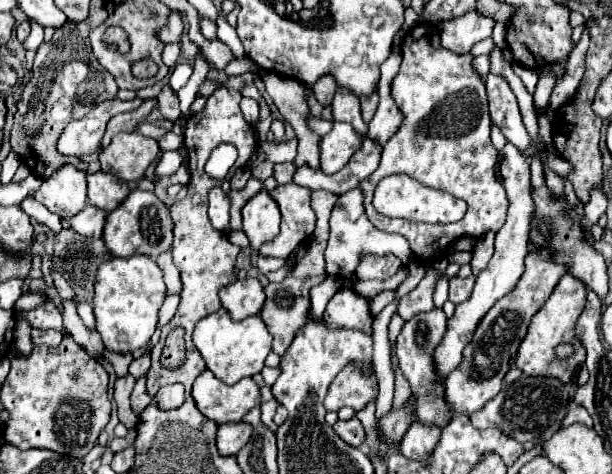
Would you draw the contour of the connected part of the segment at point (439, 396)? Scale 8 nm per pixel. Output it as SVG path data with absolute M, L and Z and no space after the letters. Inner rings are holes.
M433 308L431 312L417 314L409 322L403 324L403 330L397 338L397 360L403 376L411 384L411 392L415 394L415 416L425 426L437 426L443 430L453 420L453 408L445 398L443 386L445 378L435 368L435 350L441 344L443 336L447 332L447 318L441 308Z

